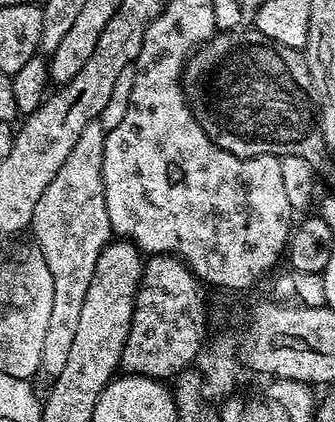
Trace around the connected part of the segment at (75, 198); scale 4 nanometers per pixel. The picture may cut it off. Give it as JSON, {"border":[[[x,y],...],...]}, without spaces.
{"border":[[[91,120],[82,134],[78,134],[78,140],[74,142],[74,148],[66,154],[66,162],[62,162],[62,168],[42,190],[42,198],[38,198],[38,206],[34,206],[34,218],[30,225],[33,232],[34,243],[42,250],[42,258],[46,258],[46,266],[50,266],[50,274],[54,278],[54,302],[50,309],[50,330],[46,330],[46,342],[42,350],[42,362],[40,363],[43,375],[55,378],[62,374],[62,366],[70,351],[70,345],[78,327],[78,317],[82,311],[82,302],[86,299],[86,290],[90,287],[90,278],[94,274],[94,262],[98,262],[98,254],[113,239],[114,233],[110,226],[110,218],[106,214],[106,198],[104,197],[104,183],[102,182],[102,158],[104,157],[104,137],[106,130],[100,125],[99,120]]]}

